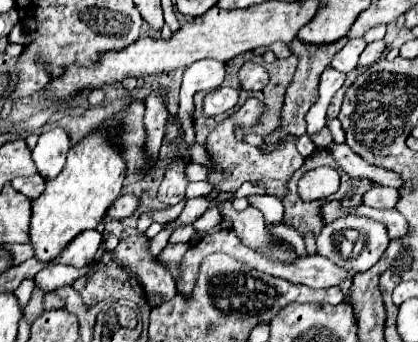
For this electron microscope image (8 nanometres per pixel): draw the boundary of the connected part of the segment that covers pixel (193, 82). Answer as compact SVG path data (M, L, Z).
M198 61L192 63L186 71L184 71L184 79L182 79L182 89L180 89L180 107L178 115L182 119L186 119L188 113L192 113L192 97L196 91L212 91L216 87L220 87L224 81L224 65L218 61Z

